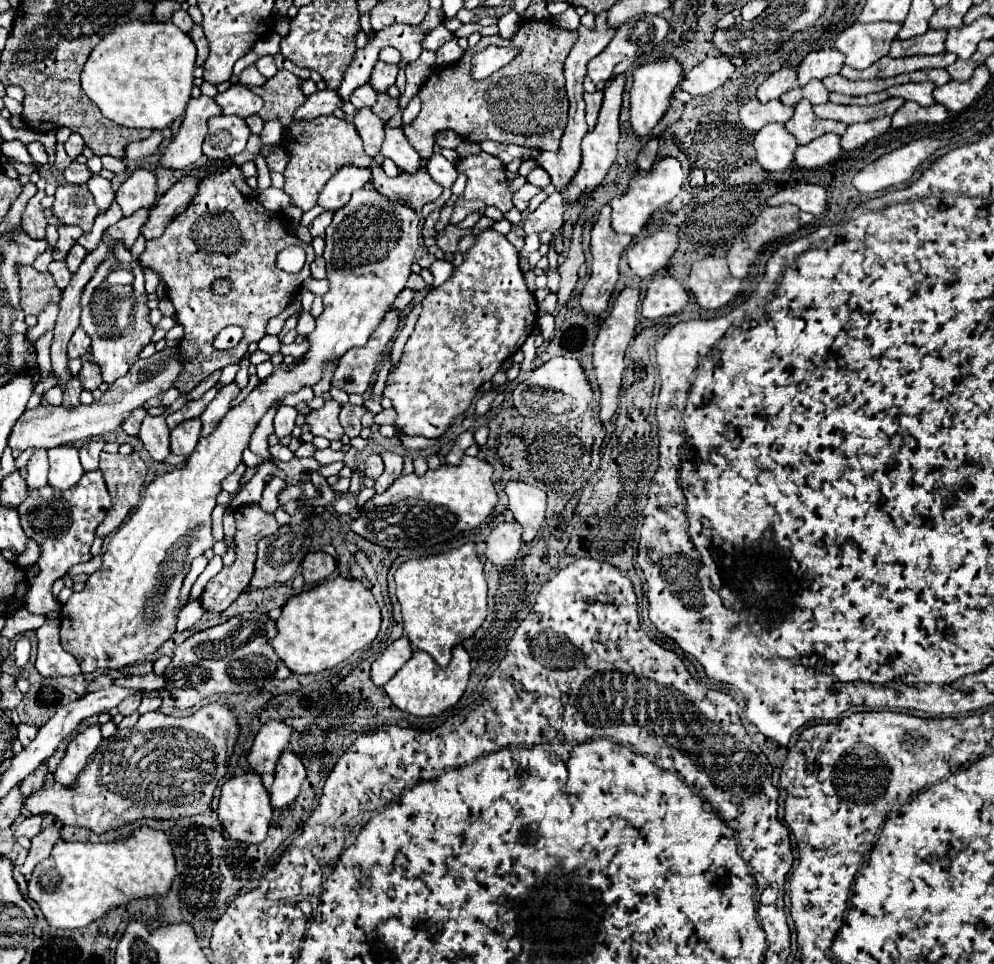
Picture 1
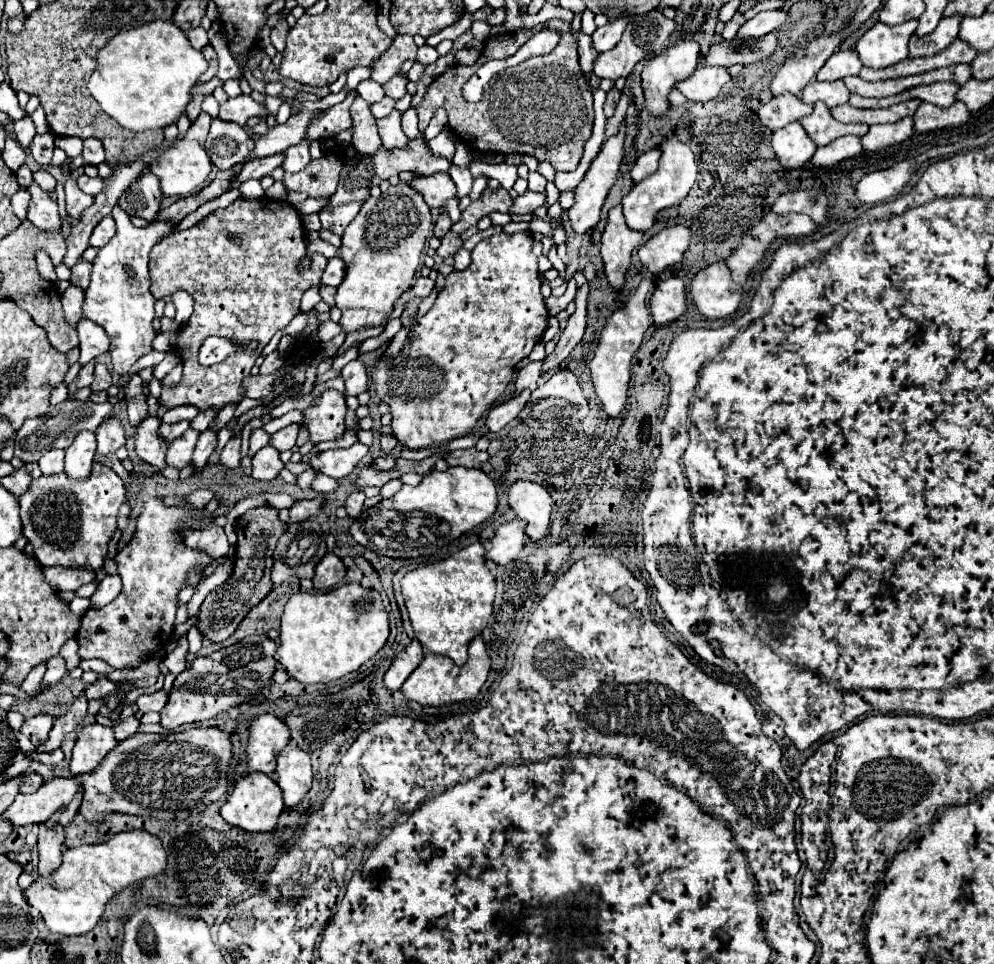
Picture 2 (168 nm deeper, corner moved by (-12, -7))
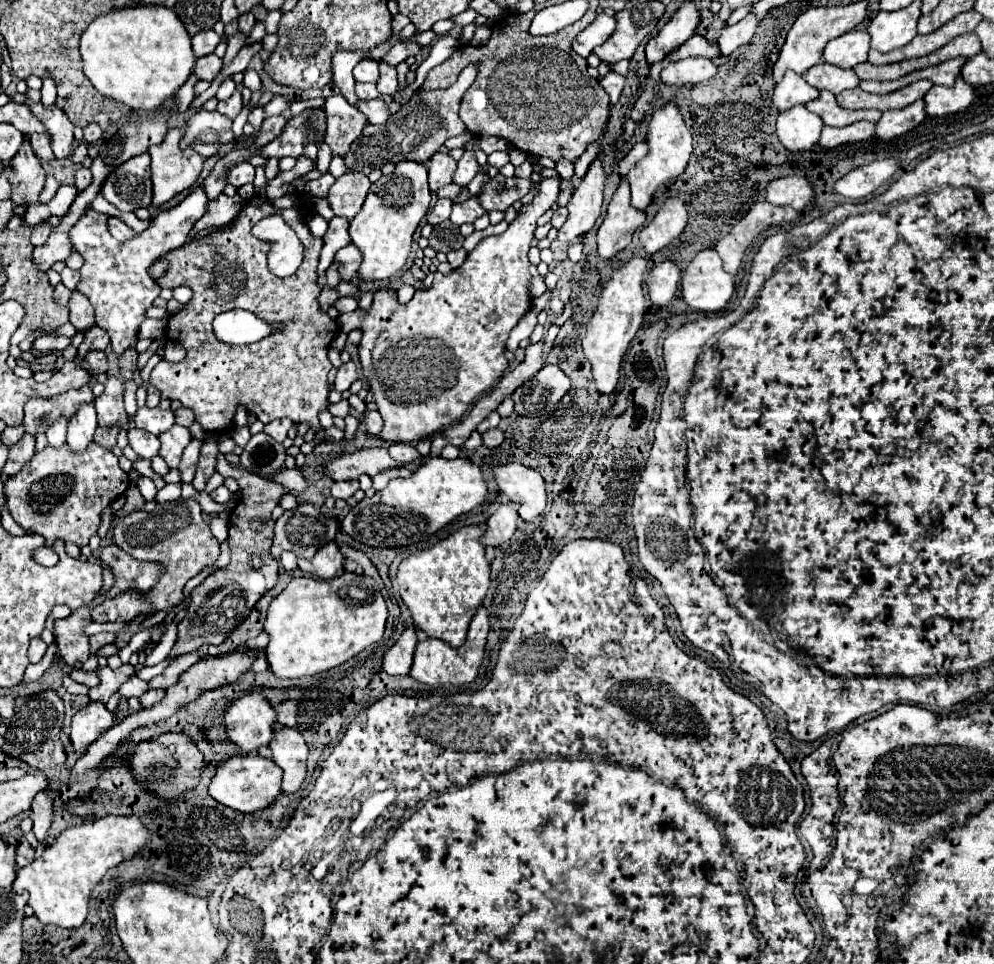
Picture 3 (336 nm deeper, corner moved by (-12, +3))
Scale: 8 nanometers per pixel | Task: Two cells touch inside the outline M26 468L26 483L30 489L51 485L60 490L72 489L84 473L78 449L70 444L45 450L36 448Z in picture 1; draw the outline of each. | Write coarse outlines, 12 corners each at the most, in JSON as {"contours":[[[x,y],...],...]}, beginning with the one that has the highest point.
{"contours":[[[78,449],[48,450],[48,485],[72,489],[84,473]],[[36,448],[26,465],[30,489],[48,484],[48,450]]]}

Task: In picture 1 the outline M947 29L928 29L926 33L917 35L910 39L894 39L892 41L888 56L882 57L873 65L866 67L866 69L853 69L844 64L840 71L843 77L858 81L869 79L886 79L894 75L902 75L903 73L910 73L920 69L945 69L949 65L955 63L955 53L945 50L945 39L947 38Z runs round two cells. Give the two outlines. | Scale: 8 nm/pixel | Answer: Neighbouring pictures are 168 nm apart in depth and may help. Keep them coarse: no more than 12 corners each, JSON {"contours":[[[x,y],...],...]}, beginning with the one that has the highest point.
{"contours":[[[947,29],[894,39],[888,56],[945,52]],[[955,53],[885,56],[866,69],[844,64],[853,81],[886,79],[920,69],[945,69]]]}

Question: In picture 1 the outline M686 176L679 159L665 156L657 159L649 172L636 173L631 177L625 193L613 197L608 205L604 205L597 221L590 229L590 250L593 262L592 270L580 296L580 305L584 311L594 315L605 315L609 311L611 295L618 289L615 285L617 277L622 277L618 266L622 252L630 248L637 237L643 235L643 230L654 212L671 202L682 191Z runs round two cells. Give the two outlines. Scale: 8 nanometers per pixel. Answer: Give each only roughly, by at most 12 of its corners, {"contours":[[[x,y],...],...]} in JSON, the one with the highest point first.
{"contours":[[[657,159],[610,200],[611,226],[641,237],[654,212],[682,191],[679,159]],[[604,205],[590,229],[591,272],[584,311],[605,315],[618,289],[622,252],[634,237],[616,233]]]}

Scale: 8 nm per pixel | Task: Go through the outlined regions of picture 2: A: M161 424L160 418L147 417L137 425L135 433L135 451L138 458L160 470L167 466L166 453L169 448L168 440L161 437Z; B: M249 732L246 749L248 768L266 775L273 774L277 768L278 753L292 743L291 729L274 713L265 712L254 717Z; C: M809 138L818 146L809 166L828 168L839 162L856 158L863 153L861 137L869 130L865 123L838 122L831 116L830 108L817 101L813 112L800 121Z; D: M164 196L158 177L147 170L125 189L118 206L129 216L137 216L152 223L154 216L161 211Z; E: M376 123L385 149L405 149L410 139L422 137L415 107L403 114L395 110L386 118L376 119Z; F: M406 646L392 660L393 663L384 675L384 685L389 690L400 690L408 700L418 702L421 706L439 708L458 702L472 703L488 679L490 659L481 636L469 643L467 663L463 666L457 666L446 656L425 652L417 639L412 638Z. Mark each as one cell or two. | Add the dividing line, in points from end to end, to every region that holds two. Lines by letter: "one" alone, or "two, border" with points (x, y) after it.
A: one
B: one
C: two, border (859, 139), (855, 135), (847, 134), (818, 147)
D: one
E: two, border (402, 114), (401, 128), (409, 139)
F: two, border (425, 652), (421, 661), (406, 678), (400, 689)

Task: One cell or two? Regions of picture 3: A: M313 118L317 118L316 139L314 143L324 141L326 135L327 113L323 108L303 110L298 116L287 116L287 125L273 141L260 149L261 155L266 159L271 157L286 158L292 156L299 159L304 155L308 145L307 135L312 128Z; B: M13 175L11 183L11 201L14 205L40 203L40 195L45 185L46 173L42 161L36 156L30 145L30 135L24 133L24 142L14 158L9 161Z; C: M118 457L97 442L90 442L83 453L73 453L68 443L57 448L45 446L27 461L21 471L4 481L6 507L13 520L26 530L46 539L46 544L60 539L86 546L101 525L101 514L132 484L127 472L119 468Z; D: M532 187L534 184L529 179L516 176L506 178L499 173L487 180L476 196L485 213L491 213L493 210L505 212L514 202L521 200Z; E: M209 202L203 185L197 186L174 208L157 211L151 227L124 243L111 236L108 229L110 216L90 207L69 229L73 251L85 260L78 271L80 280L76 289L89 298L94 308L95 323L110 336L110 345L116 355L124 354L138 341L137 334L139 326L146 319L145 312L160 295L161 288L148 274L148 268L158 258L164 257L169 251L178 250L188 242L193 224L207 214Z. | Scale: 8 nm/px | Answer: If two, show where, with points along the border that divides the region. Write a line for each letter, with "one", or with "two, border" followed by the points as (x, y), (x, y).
A: one
B: one
C: one
D: one
E: one

